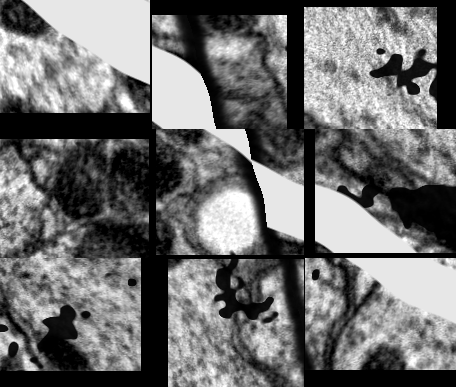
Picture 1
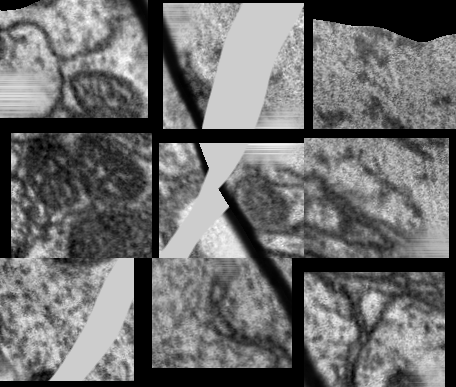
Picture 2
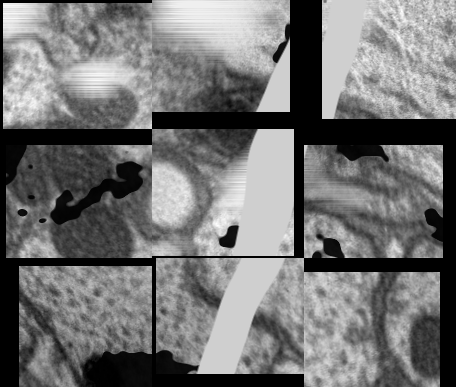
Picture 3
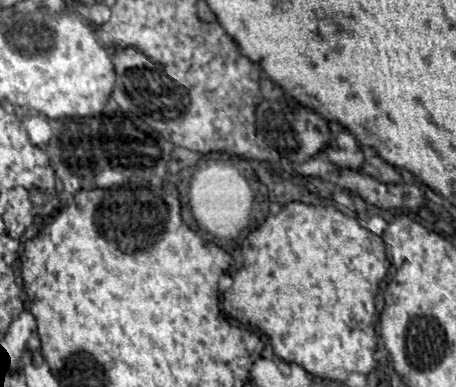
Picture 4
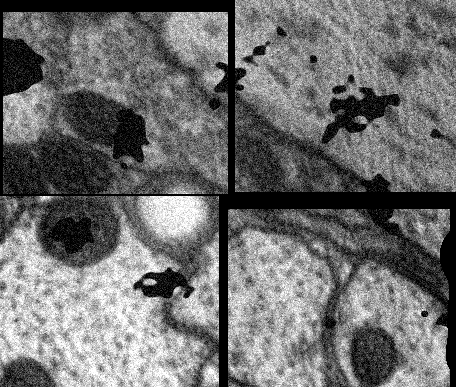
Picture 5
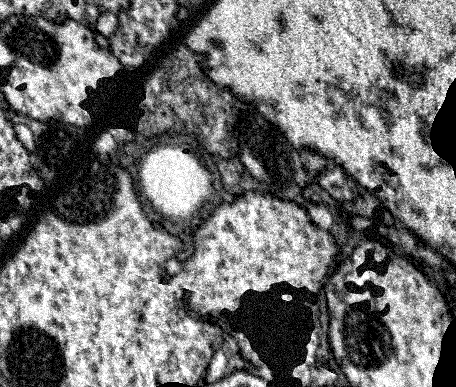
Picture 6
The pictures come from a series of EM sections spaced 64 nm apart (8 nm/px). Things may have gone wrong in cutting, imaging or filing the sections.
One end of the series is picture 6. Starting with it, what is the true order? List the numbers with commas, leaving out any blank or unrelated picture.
6, 5, 4, 3, 2, 1

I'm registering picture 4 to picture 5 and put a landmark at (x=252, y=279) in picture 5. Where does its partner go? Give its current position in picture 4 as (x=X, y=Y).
(x=300, y=255)

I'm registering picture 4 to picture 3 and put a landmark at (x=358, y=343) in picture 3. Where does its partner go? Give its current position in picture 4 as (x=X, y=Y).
(x=354, y=330)

